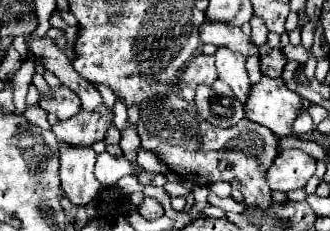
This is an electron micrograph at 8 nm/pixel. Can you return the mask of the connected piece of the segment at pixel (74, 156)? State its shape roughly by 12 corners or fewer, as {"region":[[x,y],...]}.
{"region":[[59,142],[61,188],[73,204],[95,200],[95,150]]}

